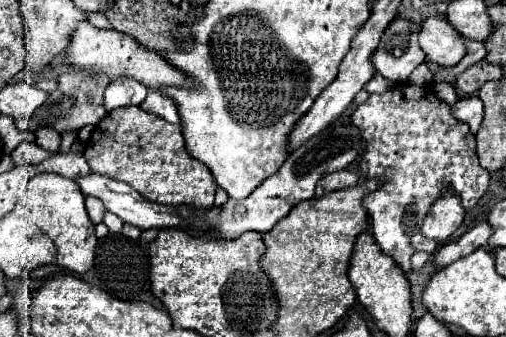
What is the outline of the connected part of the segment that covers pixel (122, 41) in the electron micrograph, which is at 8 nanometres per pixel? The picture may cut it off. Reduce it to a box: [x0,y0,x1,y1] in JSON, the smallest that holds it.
[63,21,193,91]

